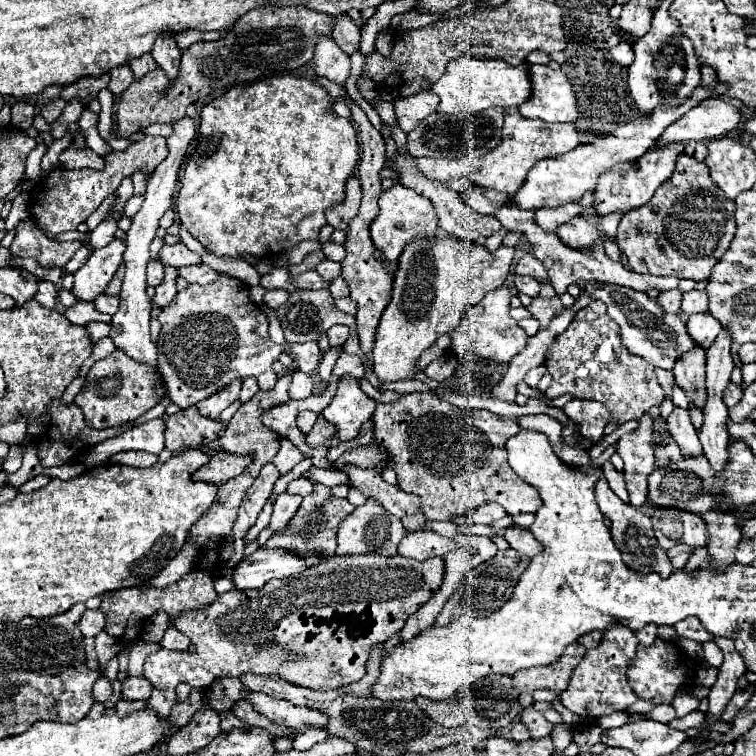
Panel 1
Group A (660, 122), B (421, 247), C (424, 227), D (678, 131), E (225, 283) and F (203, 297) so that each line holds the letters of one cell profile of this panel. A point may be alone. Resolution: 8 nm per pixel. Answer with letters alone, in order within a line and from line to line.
A
B
C
D
E F

